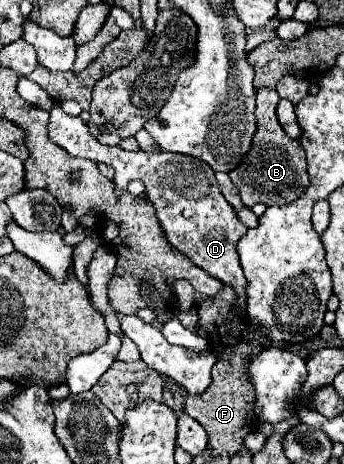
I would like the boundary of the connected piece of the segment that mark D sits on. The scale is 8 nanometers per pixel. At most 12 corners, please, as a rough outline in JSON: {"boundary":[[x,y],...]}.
{"boundary":[[59,103],[48,135],[72,157],[114,167],[116,191],[142,181],[168,243],[236,291],[248,231],[190,155],[102,145]]}

